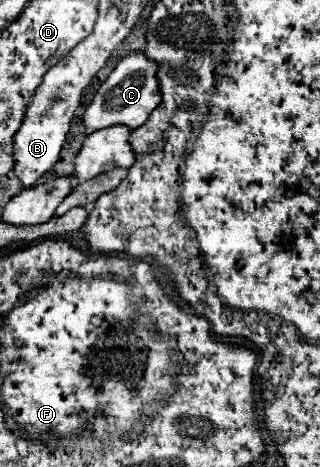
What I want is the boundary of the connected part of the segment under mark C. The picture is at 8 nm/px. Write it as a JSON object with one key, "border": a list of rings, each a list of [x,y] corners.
{"border":[[[142,50],[130,52],[126,58],[118,62],[114,72],[106,78],[100,90],[94,94],[88,104],[82,120],[88,130],[100,130],[114,124],[126,124],[130,128],[138,128],[148,120],[150,112],[160,104],[160,84],[158,84],[158,62],[150,60]]]}

